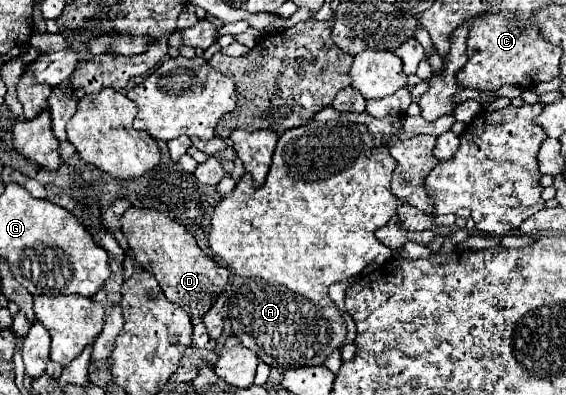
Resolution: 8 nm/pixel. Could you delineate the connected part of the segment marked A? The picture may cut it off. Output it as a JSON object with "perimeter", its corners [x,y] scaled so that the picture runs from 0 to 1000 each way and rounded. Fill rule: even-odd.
{"perimeter":[[[558,301],[544,306],[534,322],[523,322],[516,332],[505,332],[502,342],[495,342],[484,397],[481,397],[481,418],[470,448],[470,463],[459,478],[449,478],[445,448],[438,438],[431,438],[417,468],[417,478],[399,494],[378,529],[378,549],[375,549],[375,585],[371,585],[371,630],[378,646],[392,651],[399,661],[399,671],[413,686],[410,701],[410,747],[406,747],[406,772],[403,772],[403,808],[406,808],[406,828],[410,843],[417,853],[424,853],[428,873],[438,878],[442,889],[449,889],[456,899],[459,914],[466,914],[477,929],[491,929],[491,934],[523,934],[523,929],[544,929],[544,924],[569,924],[576,914],[576,904],[590,889],[601,884],[611,863],[611,818],[608,803],[601,792],[601,782],[594,777],[594,767],[580,752],[580,727],[594,711],[636,696],[650,666],[682,666],[693,651],[693,630],[686,630],[682,620],[675,620],[664,600],[661,585],[675,570],[682,570],[696,544],[700,544],[700,524],[703,524],[703,504],[696,499],[696,489],[689,484],[689,453],[693,453],[693,433],[696,433],[700,413],[693,403],[682,372],[671,372],[668,382],[657,382],[657,342],[643,316],[629,316],[618,311],[611,301],[601,306],[576,306],[565,311]]]}

